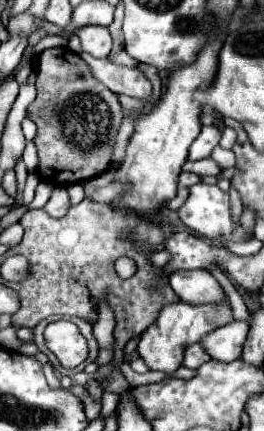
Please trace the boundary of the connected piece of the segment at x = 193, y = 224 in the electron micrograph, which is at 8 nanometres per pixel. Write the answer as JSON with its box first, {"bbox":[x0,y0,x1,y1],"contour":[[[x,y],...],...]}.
{"bbox":[179,182,245,244],"contour":[[[205,182],[191,186],[187,202],[179,208],[179,218],[195,234],[217,244],[245,240],[245,230],[231,220],[229,194],[219,190],[219,186]]]}

